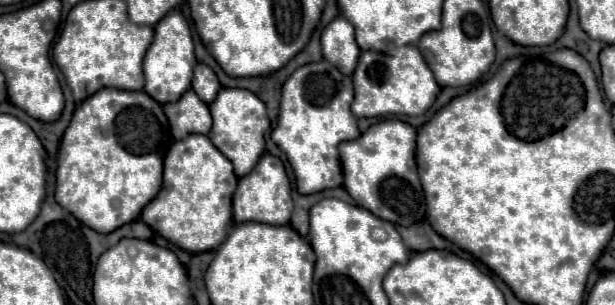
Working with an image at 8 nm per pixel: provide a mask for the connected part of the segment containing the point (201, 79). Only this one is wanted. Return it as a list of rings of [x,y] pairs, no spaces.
[[[197,64],[195,66],[195,78],[193,78],[193,90],[195,94],[205,102],[205,104],[211,104],[217,96],[217,92],[221,90],[221,84],[215,76],[215,72],[205,66],[205,64]]]

